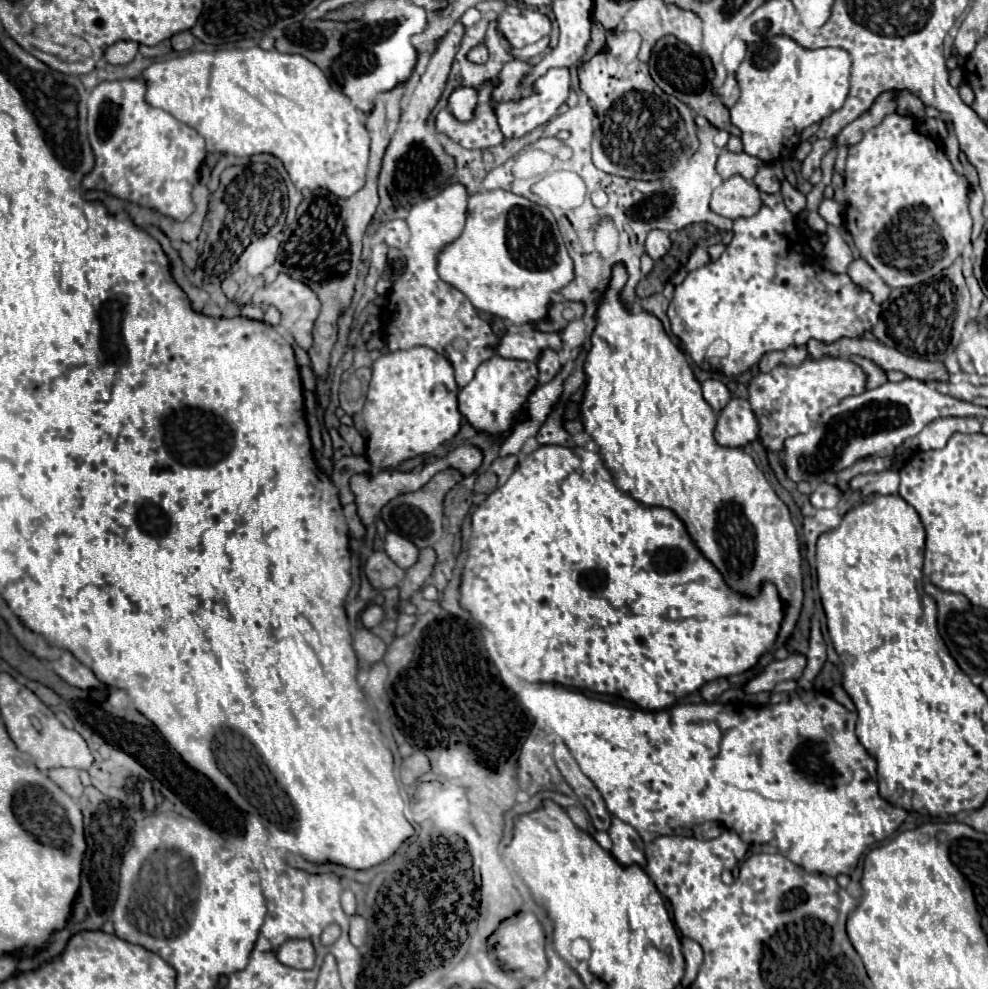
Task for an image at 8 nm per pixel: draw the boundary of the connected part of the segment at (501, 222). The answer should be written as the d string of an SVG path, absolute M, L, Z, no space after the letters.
M488 190L468 198L464 232L440 252L438 276L458 288L474 308L524 326L548 316L550 296L572 282L574 264L548 208L506 190Z

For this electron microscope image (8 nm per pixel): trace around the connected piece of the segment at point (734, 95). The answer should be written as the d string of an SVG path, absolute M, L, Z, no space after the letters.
M728 76L726 82L724 82L724 86L720 88L720 100L722 100L722 104L724 104L726 108L732 108L732 106L736 104L738 96L740 96L740 92L738 92L738 84L736 84L734 76Z

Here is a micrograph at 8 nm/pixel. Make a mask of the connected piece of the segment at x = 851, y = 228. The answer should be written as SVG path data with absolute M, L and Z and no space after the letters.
M892 112L876 128L868 130L858 144L848 148L844 193L834 195L835 201L844 208L845 227L852 234L860 256L890 288L914 286L938 276L962 254L972 236L966 180L954 170L940 142L916 128L912 116Z

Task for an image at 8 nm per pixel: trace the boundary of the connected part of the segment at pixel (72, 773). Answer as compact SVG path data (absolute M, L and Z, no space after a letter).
M54 768L54 770L48 770L46 774L50 776L50 780L54 780L72 798L78 800L82 796L84 786L78 778L78 770L74 770L74 768Z

